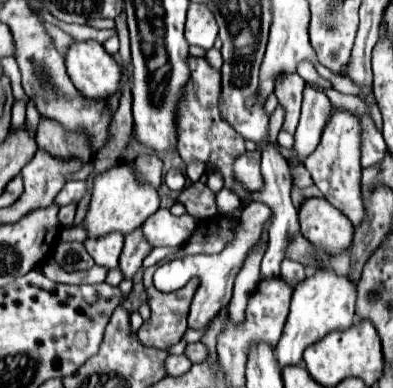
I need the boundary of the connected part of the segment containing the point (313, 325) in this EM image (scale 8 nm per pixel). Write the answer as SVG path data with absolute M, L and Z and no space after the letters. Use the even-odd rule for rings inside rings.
M317 269L313 275L305 277L293 291L291 313L283 329L283 337L275 349L279 365L281 367L297 365L303 359L303 351L309 345L321 341L331 331L343 329L345 327L343 323L349 323L351 327L355 319L355 299L357 299L355 283L349 281L347 277L339 277L335 271Z

